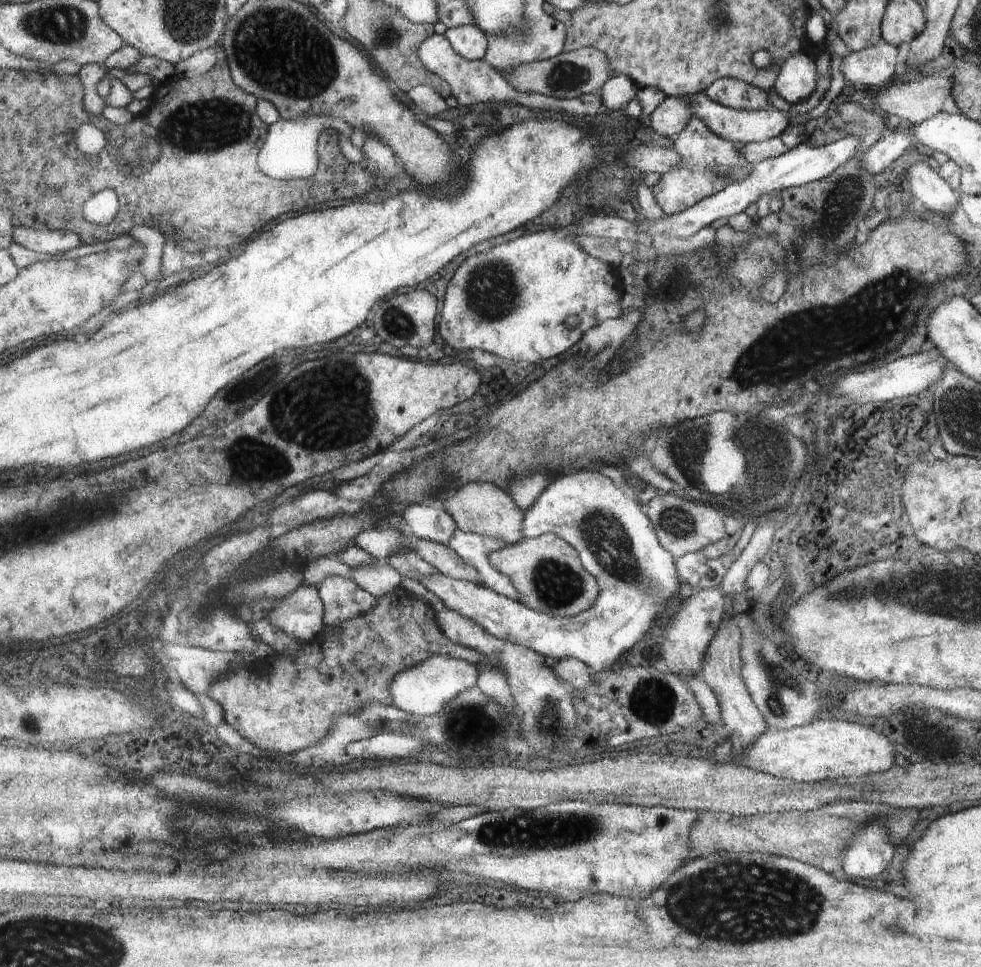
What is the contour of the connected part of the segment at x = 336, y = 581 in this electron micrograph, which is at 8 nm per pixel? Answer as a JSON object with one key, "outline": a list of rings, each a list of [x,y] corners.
{"outline":[[[329,577],[322,582],[321,597],[324,604],[321,634],[331,635],[345,621],[369,614],[378,602],[367,590],[343,577]]]}

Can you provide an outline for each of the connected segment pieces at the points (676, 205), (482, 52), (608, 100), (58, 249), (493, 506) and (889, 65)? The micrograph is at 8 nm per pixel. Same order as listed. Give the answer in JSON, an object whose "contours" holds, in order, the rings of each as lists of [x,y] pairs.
{"contours":[[[[695,115],[677,134],[673,148],[682,156],[684,163],[679,169],[675,168],[662,175],[659,182],[652,187],[653,194],[667,215],[676,215],[686,208],[694,207],[703,196],[719,192],[727,185],[714,172],[715,167],[738,167],[746,163],[729,141],[719,138]]],[[[473,23],[447,28],[445,34],[453,48],[469,60],[484,59],[488,51],[488,36]]],[[[619,75],[618,77],[611,77],[601,89],[599,98],[609,110],[621,112],[638,98],[639,88],[638,84],[628,76]]],[[[14,226],[14,242],[30,251],[43,253],[52,258],[64,257],[69,251],[79,248],[83,242],[69,230],[45,229],[38,231],[31,227]]],[[[469,483],[457,490],[441,505],[456,520],[458,528],[466,533],[477,533],[491,539],[500,539],[507,545],[517,545],[523,539],[526,514],[506,490],[491,483]]],[[[884,43],[851,52],[841,59],[840,72],[846,84],[861,84],[879,90],[892,80],[897,48]]]]}

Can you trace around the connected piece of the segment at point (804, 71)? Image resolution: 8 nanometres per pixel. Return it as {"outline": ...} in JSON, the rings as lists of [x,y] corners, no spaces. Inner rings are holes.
{"outline":[[[809,52],[787,57],[780,66],[772,92],[790,105],[807,100],[815,88],[816,73],[813,63]]]}

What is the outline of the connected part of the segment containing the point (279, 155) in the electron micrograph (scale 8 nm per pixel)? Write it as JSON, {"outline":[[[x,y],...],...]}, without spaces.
{"outline":[[[325,115],[307,116],[301,120],[281,119],[277,124],[269,126],[269,134],[265,138],[265,146],[259,152],[259,170],[263,174],[282,180],[310,179],[319,167],[319,154],[317,145],[319,136],[327,129],[335,129],[346,137],[351,136],[355,130],[348,122],[338,117]]]}

